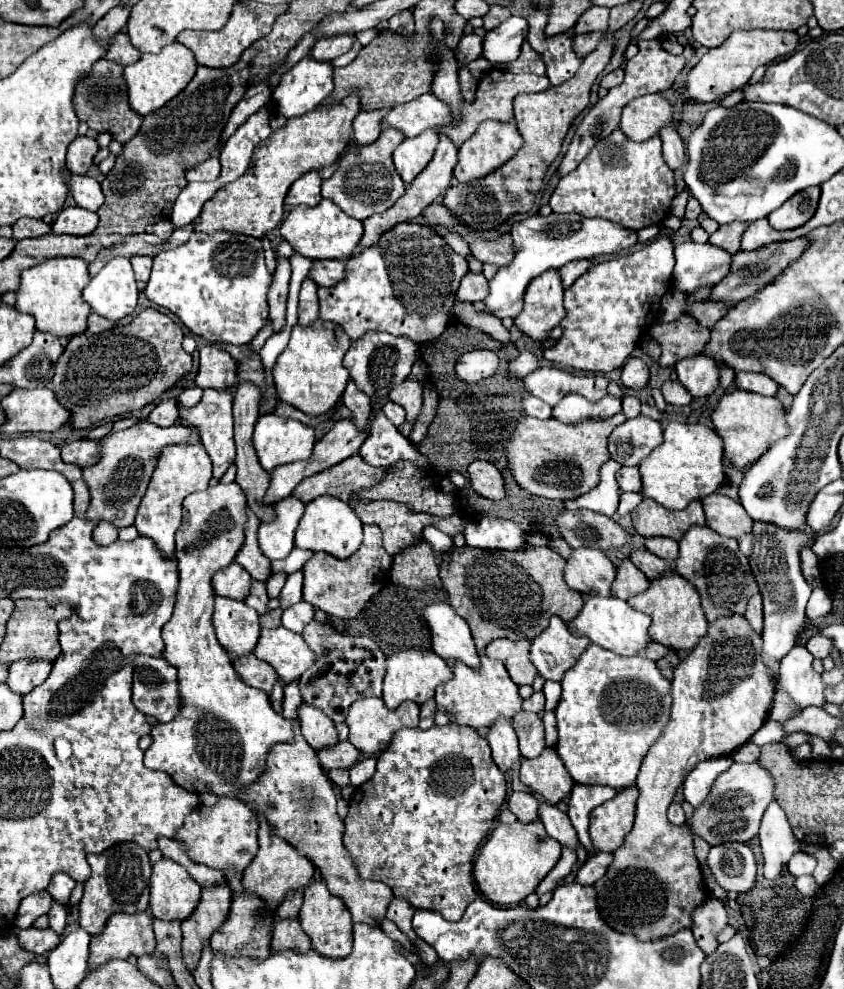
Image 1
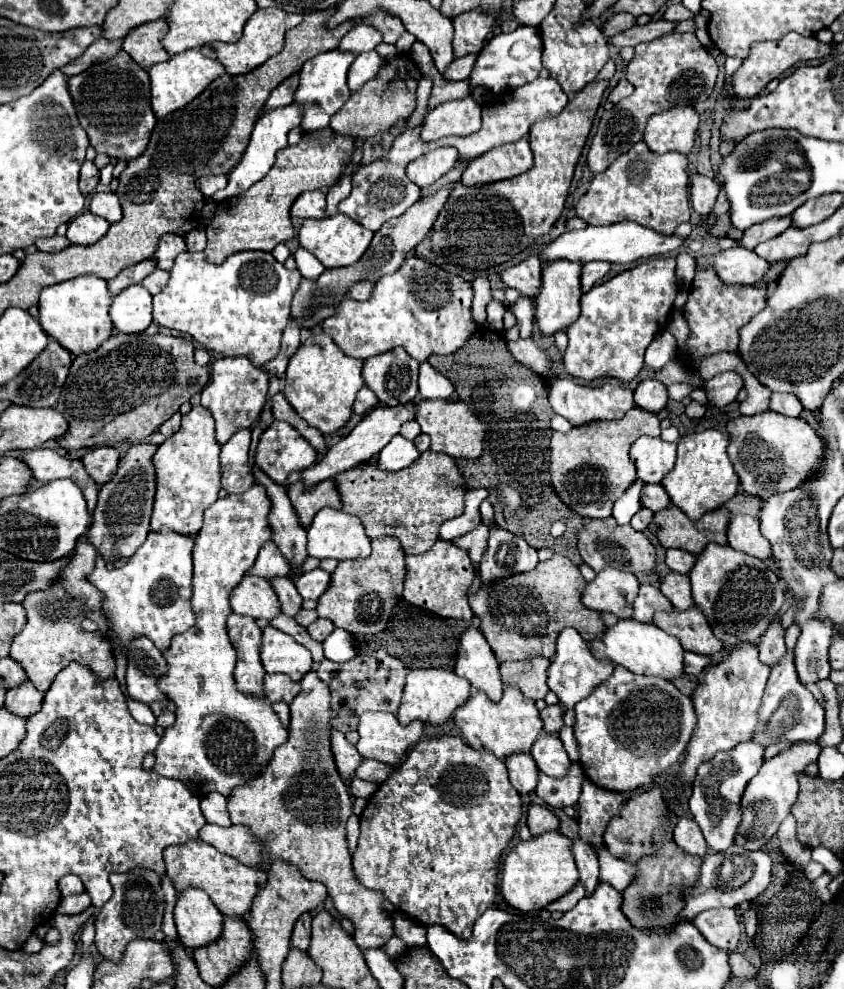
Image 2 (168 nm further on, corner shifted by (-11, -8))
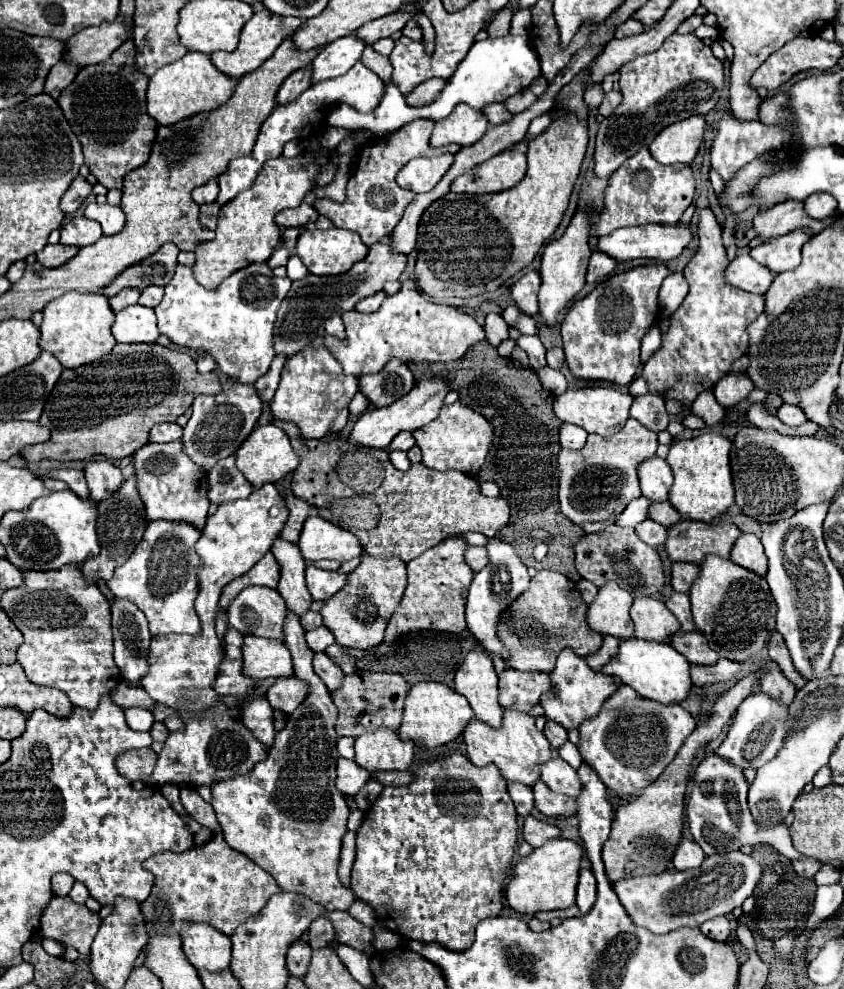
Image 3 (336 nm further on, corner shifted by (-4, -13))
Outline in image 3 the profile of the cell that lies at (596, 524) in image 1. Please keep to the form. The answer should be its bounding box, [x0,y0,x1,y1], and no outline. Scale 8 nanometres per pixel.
[575,524,665,596]

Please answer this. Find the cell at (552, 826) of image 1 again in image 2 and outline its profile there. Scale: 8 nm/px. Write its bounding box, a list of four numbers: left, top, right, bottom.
[572,837,598,893]

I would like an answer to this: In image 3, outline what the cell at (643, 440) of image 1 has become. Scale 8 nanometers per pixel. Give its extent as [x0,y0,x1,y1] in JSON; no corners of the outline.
[639,456,673,502]

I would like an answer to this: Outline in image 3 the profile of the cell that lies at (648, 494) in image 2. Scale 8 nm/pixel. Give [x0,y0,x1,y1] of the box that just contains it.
[649,502,683,528]

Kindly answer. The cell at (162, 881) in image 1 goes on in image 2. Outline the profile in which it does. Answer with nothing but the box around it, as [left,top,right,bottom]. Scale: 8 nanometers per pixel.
[174,887,222,949]

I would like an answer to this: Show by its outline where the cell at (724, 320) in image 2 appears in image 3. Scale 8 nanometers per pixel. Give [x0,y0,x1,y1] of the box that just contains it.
[641,208,765,412]

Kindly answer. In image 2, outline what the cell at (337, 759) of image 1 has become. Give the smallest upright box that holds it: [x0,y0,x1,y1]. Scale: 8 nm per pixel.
[354,759,394,785]

